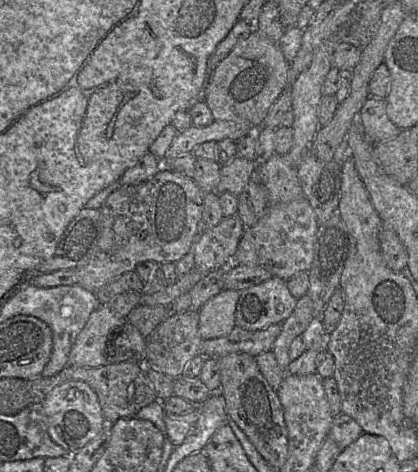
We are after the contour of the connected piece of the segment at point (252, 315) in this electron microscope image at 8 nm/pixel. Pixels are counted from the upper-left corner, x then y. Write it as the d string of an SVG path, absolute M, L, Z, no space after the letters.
M270 279L240 292L235 311L235 324L249 331L281 324L293 312L297 303L285 280Z

